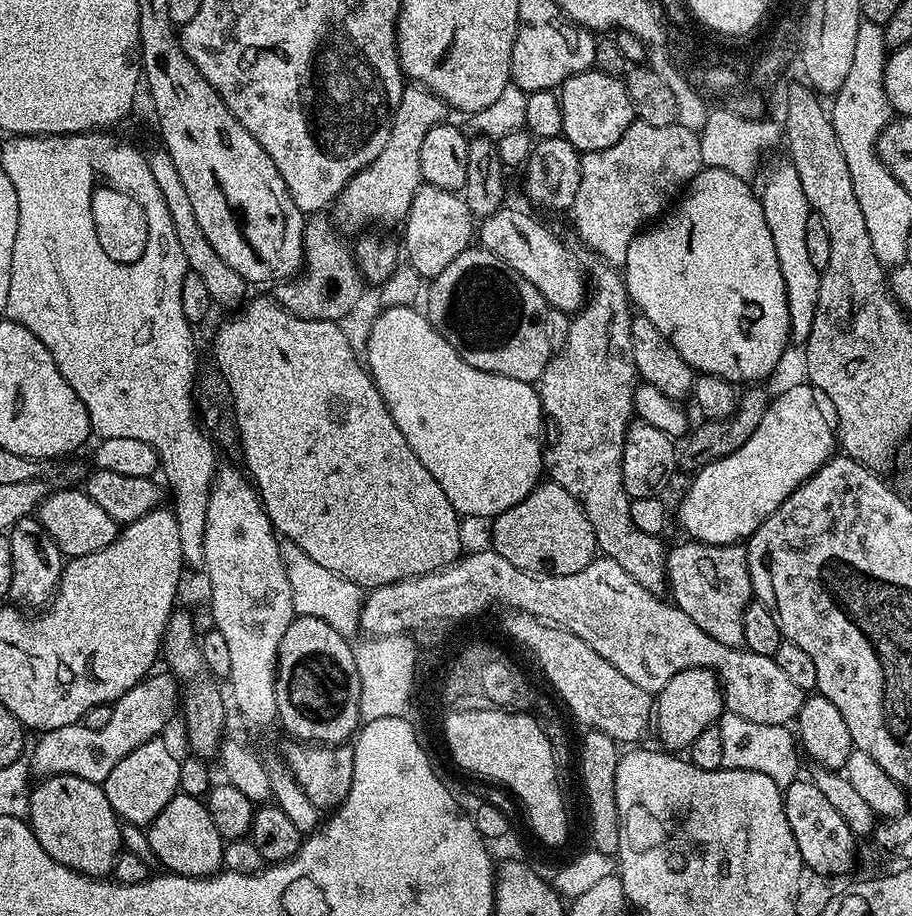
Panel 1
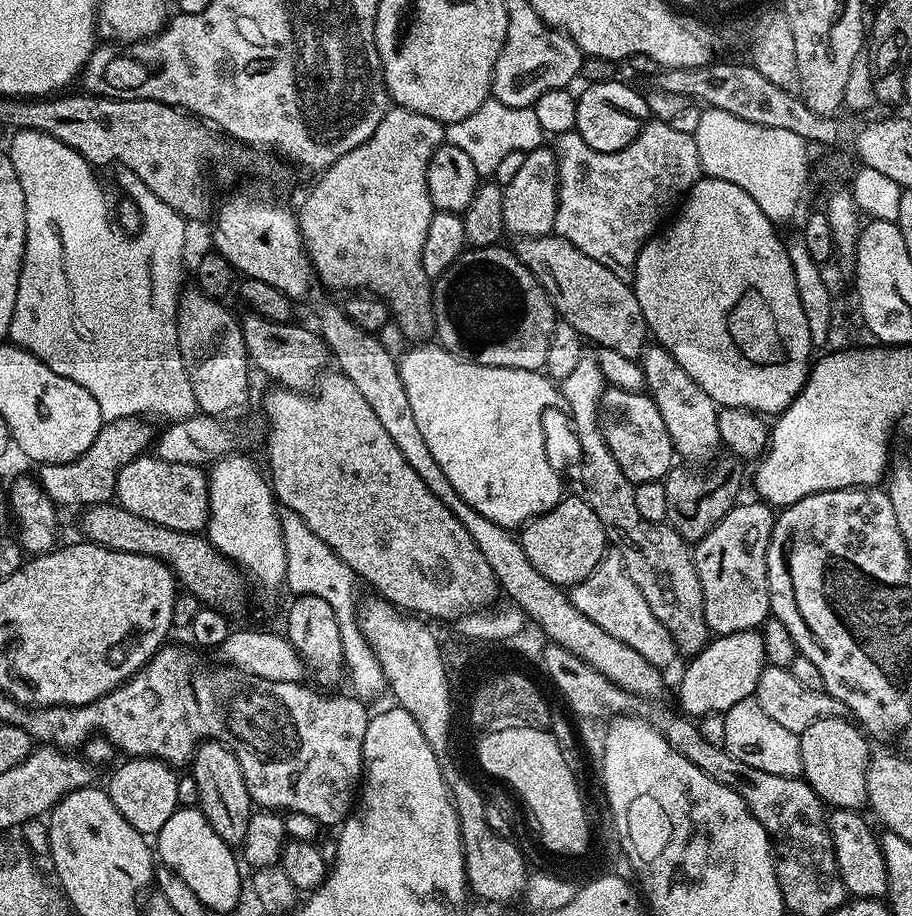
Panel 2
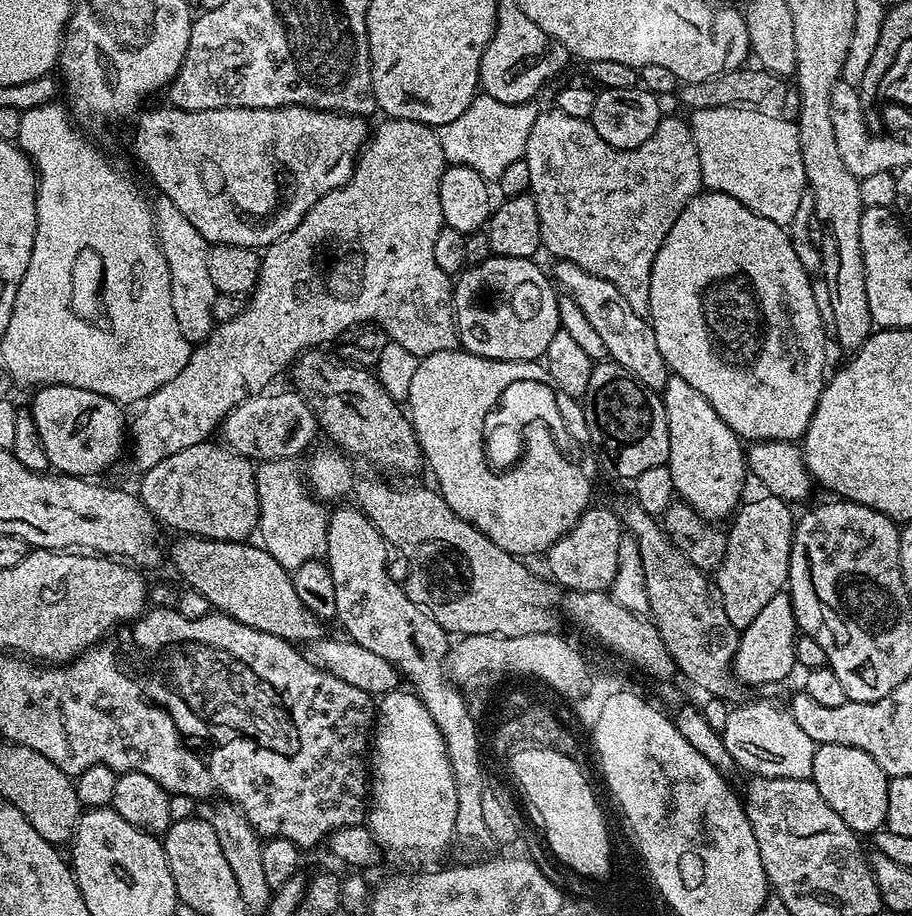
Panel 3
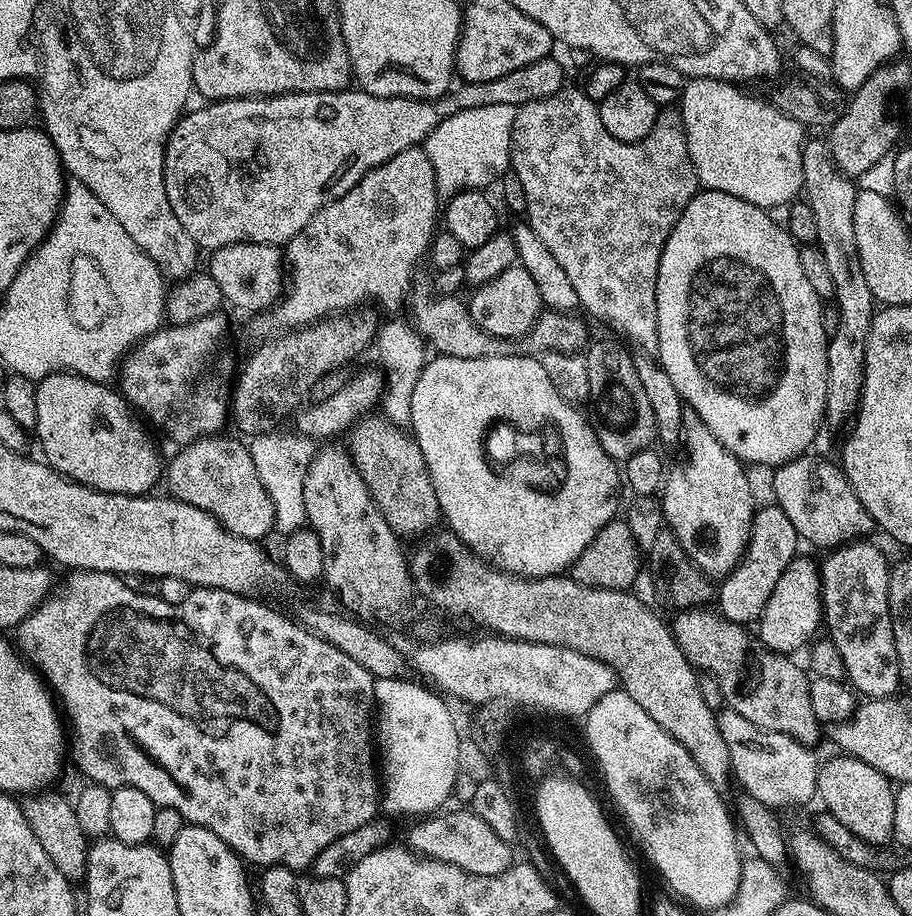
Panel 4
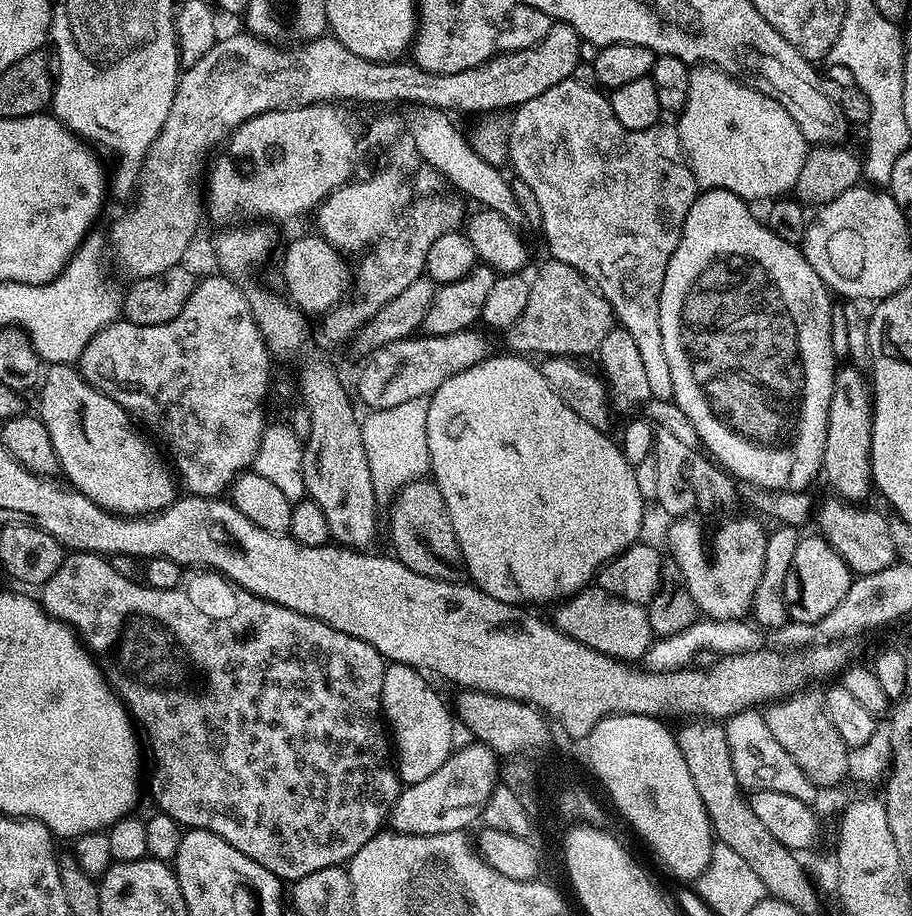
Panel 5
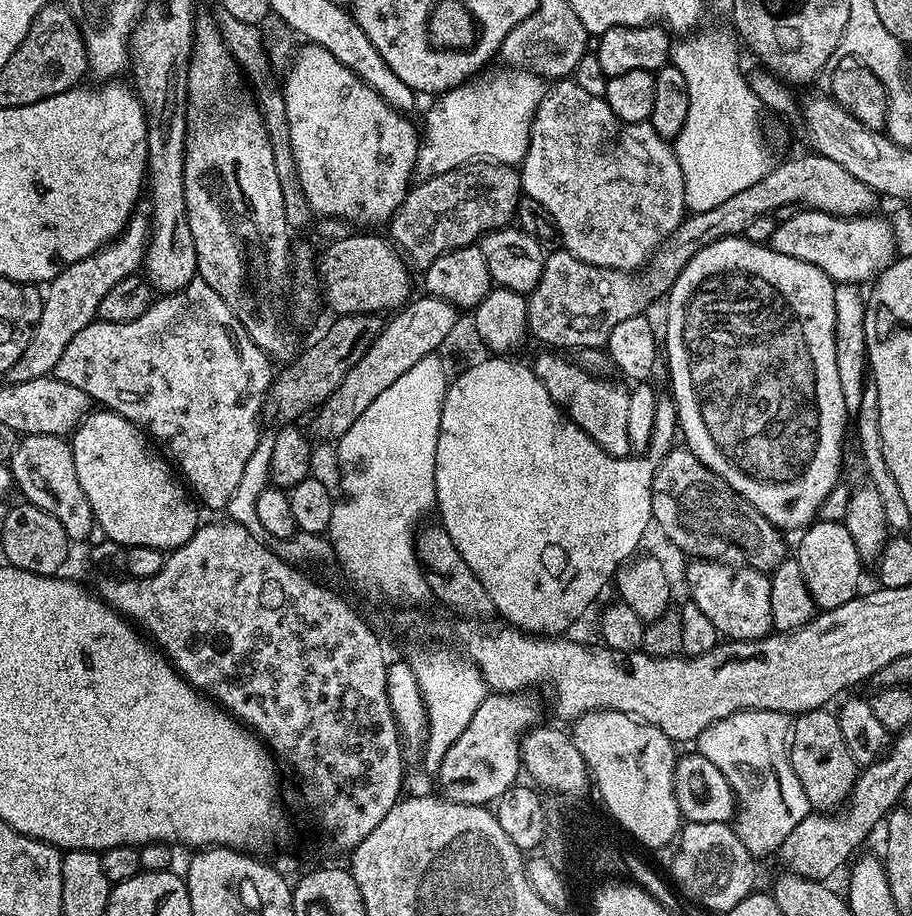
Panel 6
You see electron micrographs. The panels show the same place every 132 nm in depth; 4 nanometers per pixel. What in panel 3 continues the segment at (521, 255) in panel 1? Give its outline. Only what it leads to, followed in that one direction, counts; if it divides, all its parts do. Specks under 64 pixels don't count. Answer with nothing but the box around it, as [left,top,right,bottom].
[550,260,670,390]

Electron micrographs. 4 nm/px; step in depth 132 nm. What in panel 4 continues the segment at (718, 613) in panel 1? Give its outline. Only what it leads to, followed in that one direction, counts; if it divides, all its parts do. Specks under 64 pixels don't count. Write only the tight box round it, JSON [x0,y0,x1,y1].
[718,502,798,626]

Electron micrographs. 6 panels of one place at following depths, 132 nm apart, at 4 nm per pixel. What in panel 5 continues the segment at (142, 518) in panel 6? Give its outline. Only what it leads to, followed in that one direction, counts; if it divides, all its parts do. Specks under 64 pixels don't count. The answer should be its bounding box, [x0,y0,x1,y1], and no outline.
[38,364,177,516]

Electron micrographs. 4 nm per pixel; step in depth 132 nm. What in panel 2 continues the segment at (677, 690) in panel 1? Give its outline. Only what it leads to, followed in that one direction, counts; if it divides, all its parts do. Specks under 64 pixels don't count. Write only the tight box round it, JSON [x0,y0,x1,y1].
[680,630,766,718]

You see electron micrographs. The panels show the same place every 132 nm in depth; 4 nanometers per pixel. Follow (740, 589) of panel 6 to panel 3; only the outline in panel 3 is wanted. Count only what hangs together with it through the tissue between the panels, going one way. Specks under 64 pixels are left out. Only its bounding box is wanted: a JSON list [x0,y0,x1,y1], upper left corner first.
[662,375,746,521]

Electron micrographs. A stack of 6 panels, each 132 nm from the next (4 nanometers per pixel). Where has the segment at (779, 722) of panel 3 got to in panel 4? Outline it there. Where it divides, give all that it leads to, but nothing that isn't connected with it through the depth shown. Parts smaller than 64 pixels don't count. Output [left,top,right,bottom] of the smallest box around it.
[716,707,818,810]

